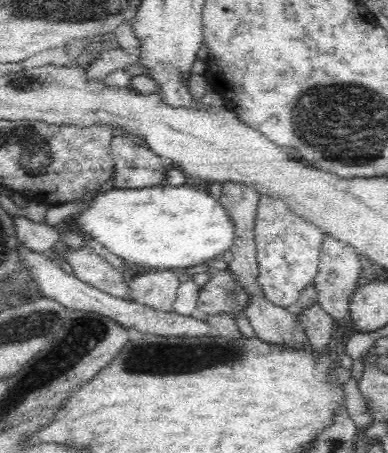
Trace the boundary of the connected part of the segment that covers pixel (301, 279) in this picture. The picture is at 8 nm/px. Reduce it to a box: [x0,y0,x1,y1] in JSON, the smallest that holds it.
[254,196,325,309]

